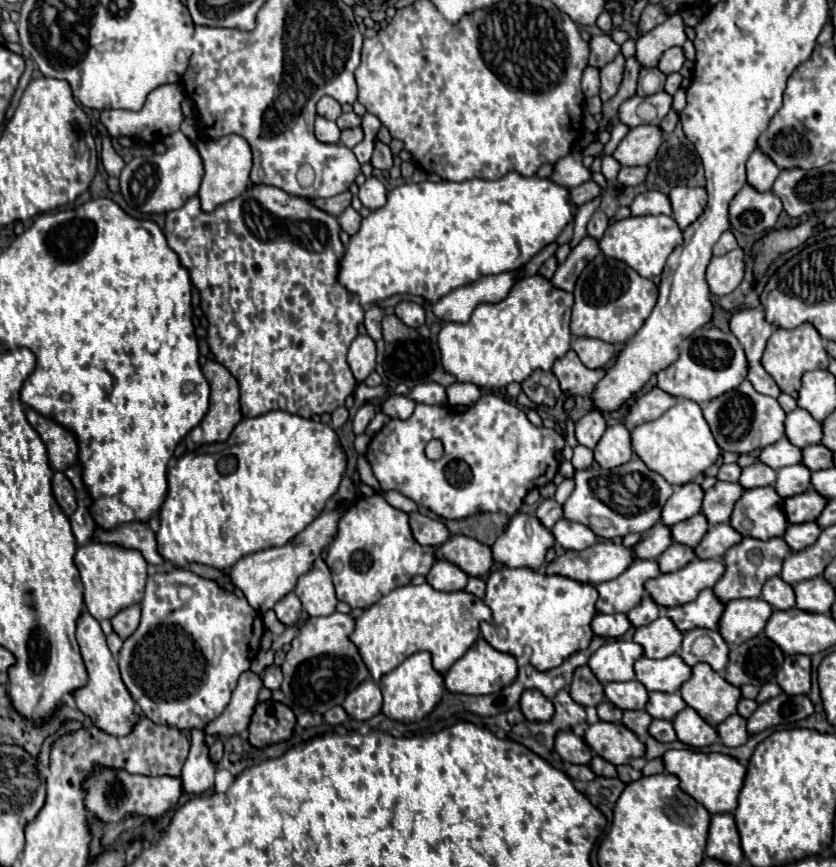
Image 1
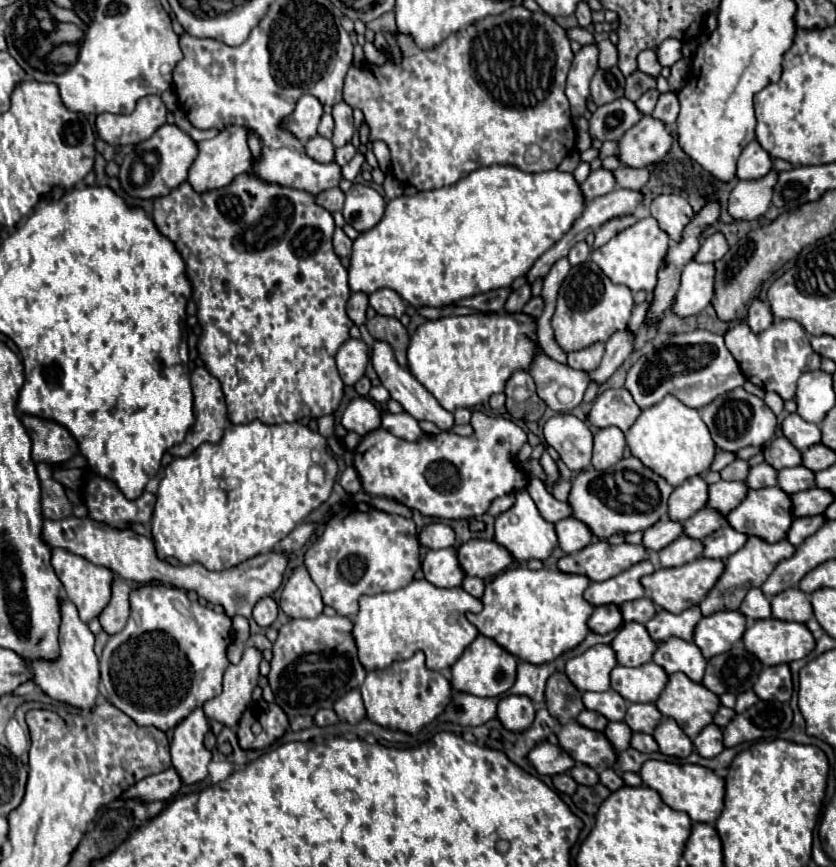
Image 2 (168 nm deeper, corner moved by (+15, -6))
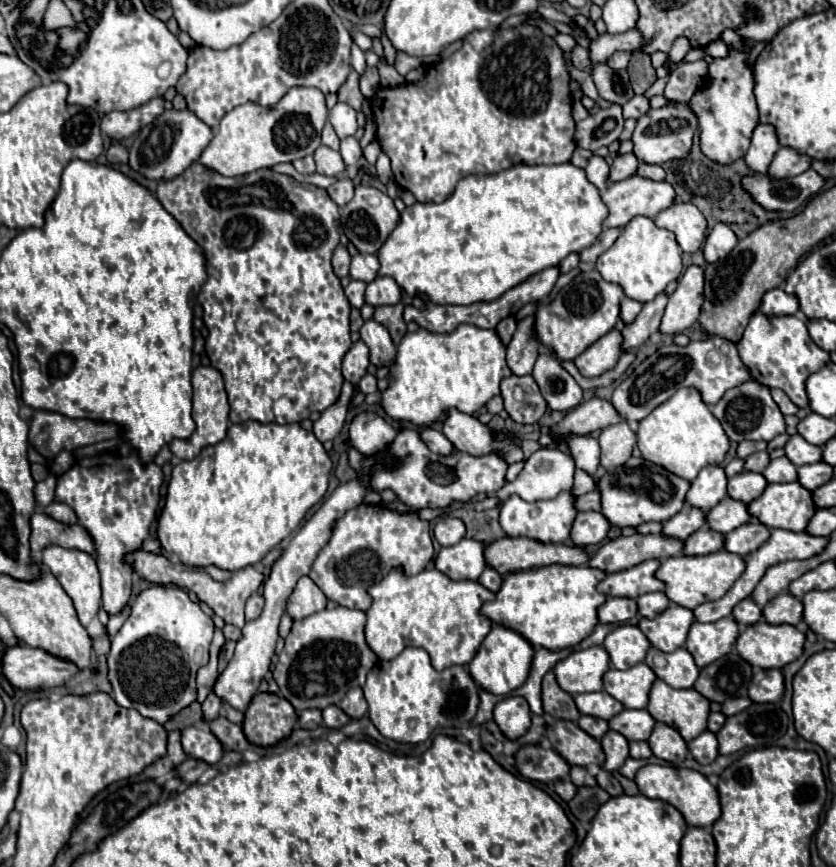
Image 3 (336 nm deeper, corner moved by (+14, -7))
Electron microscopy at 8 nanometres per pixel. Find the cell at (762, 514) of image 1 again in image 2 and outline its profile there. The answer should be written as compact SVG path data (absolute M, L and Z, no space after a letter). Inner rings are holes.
M777 486L749 490L745 500L725 518L737 532L757 536L769 544L783 540L793 522L789 496Z

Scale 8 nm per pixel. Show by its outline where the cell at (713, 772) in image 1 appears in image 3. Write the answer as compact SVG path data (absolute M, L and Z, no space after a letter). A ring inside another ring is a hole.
M646 765L636 773L636 785L640 789L642 795L650 797L650 799L660 799L670 803L672 807L676 807L684 819L688 821L688 825L696 825L696 827L712 827L712 823L718 819L720 815L720 801L718 801L718 793L716 789L708 783L708 779L692 769L680 769L680 767L670 767L670 765Z

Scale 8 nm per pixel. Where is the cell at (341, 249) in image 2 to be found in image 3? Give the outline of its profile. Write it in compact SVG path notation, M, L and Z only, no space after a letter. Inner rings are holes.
M338 245L336 251L334 251L334 257L332 257L332 267L334 267L334 273L342 279L348 275L348 269L350 269L350 255L346 251L346 247Z

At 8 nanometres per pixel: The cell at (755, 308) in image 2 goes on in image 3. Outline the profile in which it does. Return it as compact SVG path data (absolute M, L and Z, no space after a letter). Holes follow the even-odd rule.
M772 289L762 297L760 311L768 317L772 317L772 315L796 315L800 311L800 303L798 303L796 295L790 295L784 289Z

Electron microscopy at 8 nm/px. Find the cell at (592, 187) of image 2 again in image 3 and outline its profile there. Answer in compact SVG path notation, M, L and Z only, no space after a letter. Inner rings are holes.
M626 153L626 155L616 155L612 167L610 167L610 179L612 181L622 181L628 179L636 173L640 161L634 153Z

